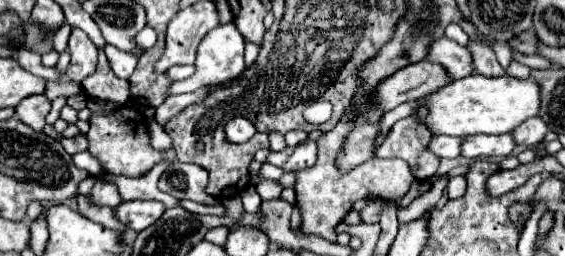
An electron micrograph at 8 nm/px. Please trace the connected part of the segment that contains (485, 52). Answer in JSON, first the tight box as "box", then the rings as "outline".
{"box":[467,36,505,78],"outline":[[[483,36],[483,40],[485,40],[483,44],[471,44],[469,42],[469,46],[467,46],[467,48],[471,48],[471,54],[475,56],[475,68],[477,68],[477,72],[481,76],[489,76],[489,78],[503,76],[505,70],[495,60],[495,52],[491,52],[491,48],[487,48],[487,40],[491,40],[491,38]]]}

